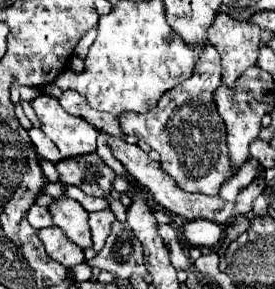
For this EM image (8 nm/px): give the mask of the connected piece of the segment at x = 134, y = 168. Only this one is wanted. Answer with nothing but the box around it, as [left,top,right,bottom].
[109,137,257,225]

